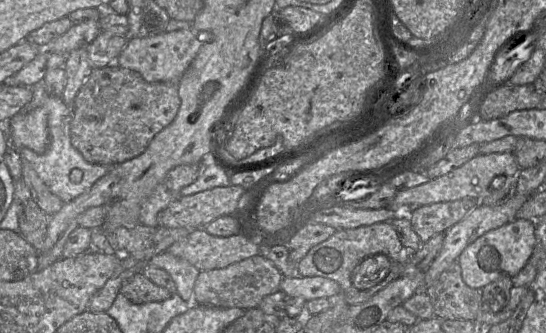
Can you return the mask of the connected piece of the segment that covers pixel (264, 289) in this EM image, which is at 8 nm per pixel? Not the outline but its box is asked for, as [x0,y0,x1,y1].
[193,254,281,308]

